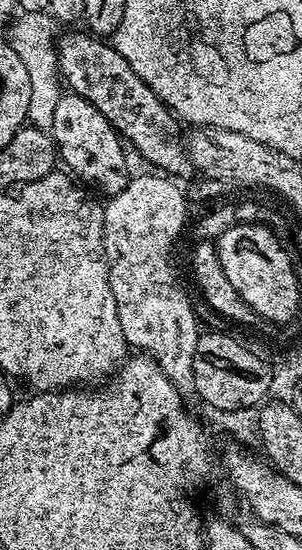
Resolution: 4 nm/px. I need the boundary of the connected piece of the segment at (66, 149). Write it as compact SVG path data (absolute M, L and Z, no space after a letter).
M71 92L59 95L49 131L58 149L59 161L83 185L92 190L96 188L108 198L127 188L132 172L128 170L123 141L104 114L87 99Z

